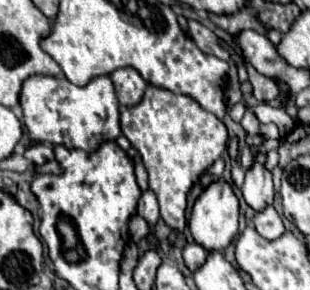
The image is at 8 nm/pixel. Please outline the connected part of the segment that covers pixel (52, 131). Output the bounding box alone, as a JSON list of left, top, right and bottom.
[20,75,120,151]

